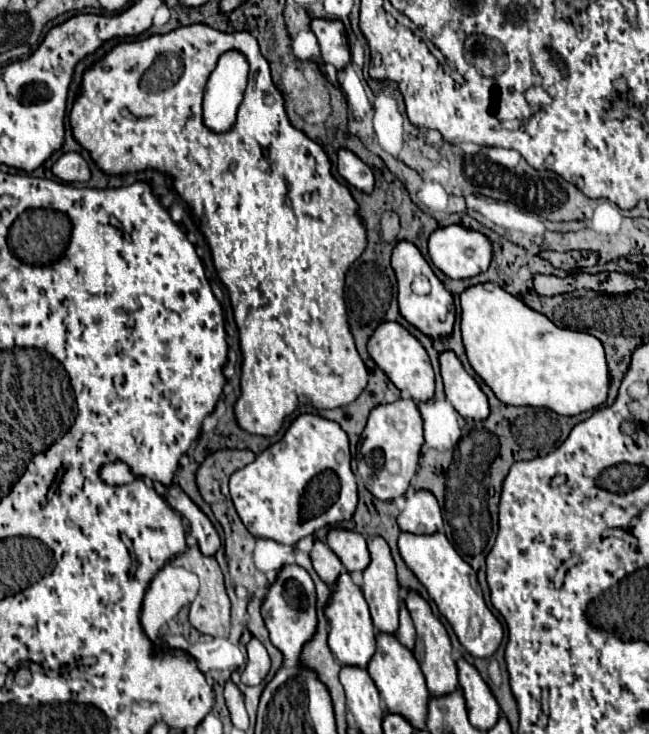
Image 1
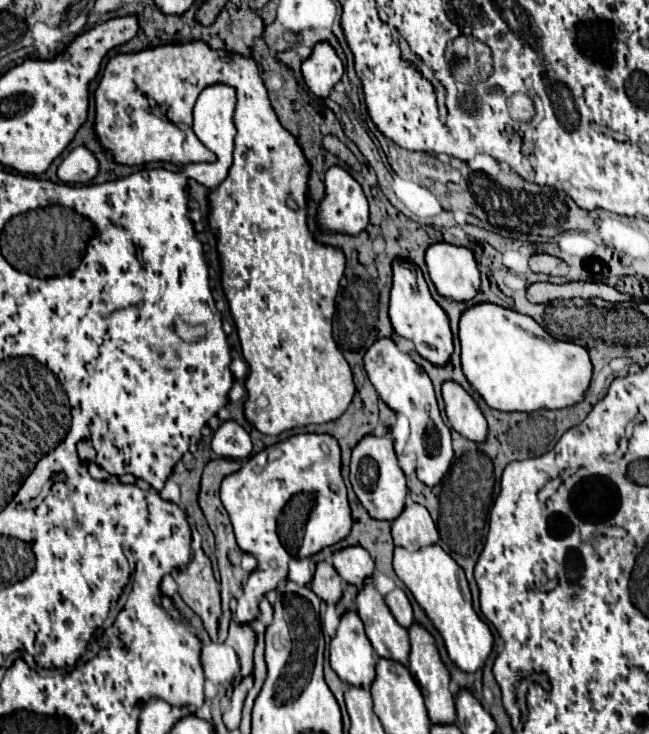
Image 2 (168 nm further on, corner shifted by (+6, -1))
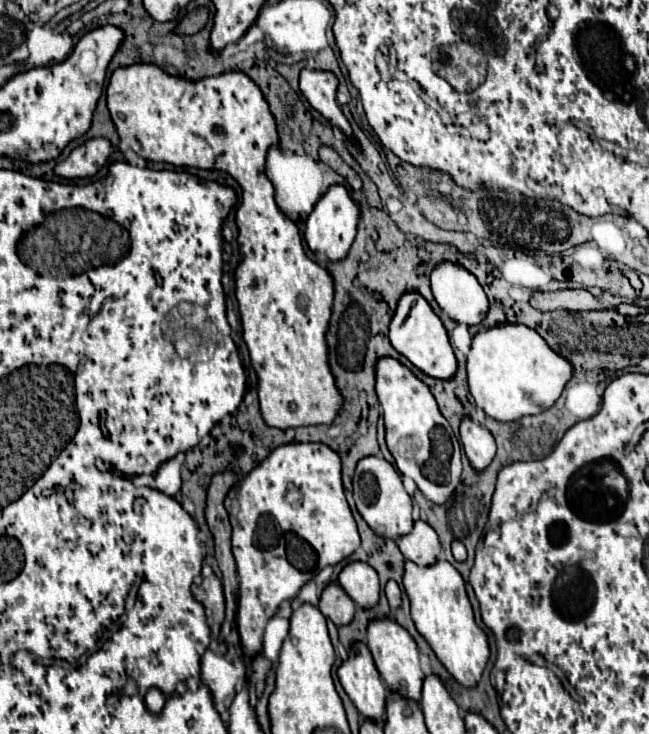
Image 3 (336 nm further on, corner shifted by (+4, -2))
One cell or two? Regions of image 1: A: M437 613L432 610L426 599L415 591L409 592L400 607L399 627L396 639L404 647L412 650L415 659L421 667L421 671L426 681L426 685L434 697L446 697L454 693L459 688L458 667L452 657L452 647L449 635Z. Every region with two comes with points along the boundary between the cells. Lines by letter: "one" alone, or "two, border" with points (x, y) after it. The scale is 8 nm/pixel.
A: two, border (404, 603), (415, 629), (413, 649)

